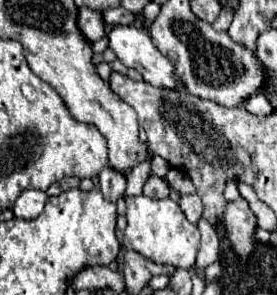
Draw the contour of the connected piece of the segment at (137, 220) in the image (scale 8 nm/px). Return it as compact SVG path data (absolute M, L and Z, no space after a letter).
M146 195L126 197L126 219L128 227L124 231L124 247L132 247L146 259L164 265L181 264L180 268L189 270L195 265L200 231L192 225L182 209L172 199L150 199Z

